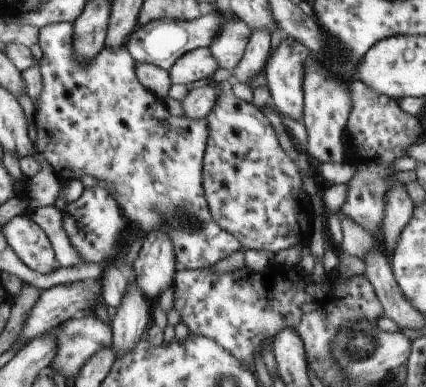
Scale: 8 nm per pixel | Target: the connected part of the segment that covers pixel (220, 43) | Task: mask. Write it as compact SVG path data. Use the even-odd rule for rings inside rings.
M236 16L232 22L223 25L208 46L219 69L231 71L236 66L243 55L250 33L248 26Z

